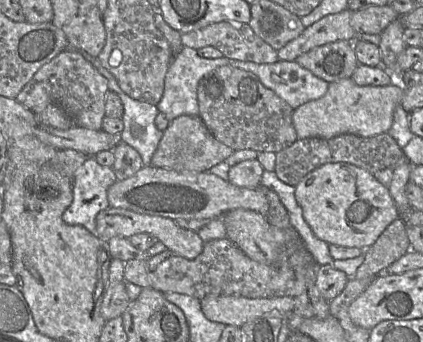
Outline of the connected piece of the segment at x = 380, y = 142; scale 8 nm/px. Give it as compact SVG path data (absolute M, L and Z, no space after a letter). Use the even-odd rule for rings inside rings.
M388 133L371 137L361 137L353 134L342 134L330 139L305 138L296 141L276 153L274 172L277 177L292 186L296 186L309 172L326 163L344 162L358 165L373 174L384 169L394 169L407 161L403 149Z

